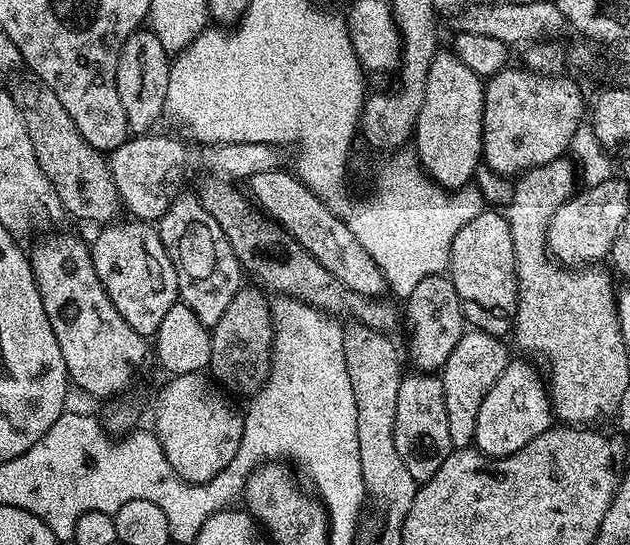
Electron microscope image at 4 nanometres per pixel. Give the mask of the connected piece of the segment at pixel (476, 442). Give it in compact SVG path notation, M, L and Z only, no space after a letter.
M510 360L507 368L503 368L499 380L495 380L495 384L491 384L491 392L487 392L487 396L483 396L483 404L479 404L479 420L475 420L475 436L473 437L473 446L480 453L492 458L506 458L508 454L518 454L524 446L531 444L531 440L535 440L535 436L539 436L544 430L554 425L553 403L549 400L546 379L543 377L542 371L540 374L532 366L534 363L529 362Z

